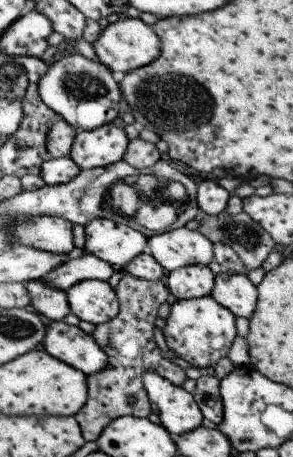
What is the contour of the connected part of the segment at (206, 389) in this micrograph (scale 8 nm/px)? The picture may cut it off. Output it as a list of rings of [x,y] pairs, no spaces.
[[[209,371],[195,381],[195,389],[192,395],[199,404],[204,419],[209,419],[218,425],[223,418],[223,403],[219,394],[219,381]]]

